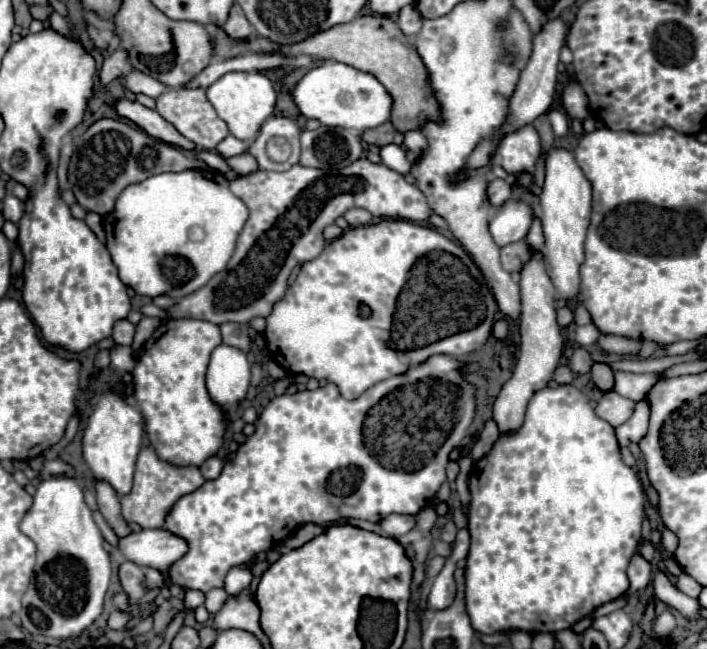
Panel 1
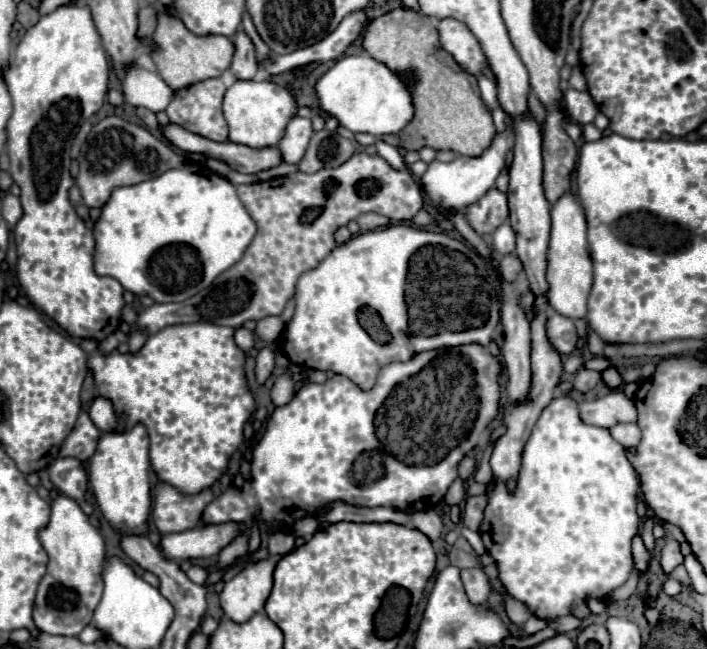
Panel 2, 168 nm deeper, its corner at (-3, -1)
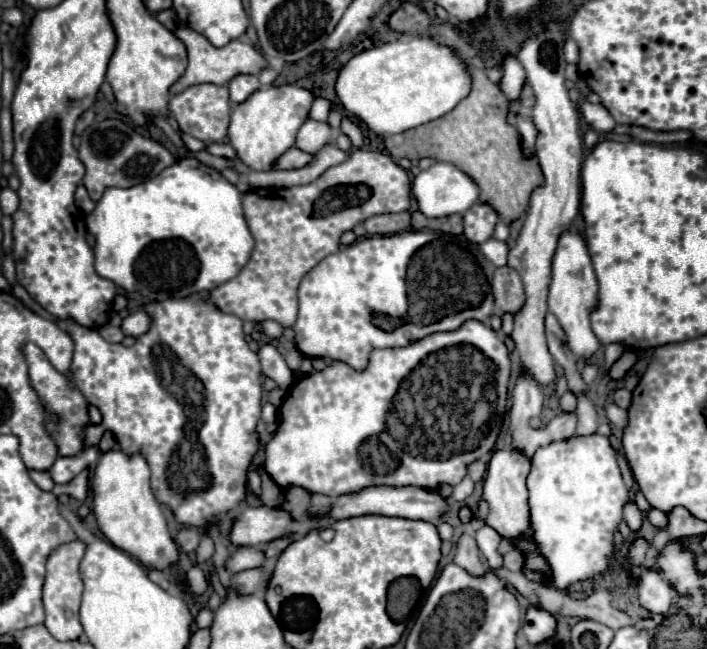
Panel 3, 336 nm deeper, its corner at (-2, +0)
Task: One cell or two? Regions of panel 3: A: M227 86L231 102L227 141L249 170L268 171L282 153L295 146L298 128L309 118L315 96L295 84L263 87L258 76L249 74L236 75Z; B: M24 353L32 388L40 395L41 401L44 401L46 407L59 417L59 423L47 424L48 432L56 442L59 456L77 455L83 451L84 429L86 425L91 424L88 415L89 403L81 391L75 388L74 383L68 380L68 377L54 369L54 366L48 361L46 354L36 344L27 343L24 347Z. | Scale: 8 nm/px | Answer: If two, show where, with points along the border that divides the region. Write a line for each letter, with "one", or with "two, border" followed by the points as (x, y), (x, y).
A: two, border (261, 87), (254, 90), (244, 100), (231, 104)
B: one

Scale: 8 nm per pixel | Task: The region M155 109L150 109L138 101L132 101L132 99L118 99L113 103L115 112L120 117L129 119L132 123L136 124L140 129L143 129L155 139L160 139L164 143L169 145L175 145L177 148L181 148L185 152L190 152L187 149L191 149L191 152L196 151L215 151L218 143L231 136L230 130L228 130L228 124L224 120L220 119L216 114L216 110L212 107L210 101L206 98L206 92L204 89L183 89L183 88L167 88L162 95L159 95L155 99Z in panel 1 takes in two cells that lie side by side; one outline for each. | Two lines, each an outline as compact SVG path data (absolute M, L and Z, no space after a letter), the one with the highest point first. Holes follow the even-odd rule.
M167 88L155 101L156 112L158 112L163 119L168 121L168 123L171 123L173 127L176 128L176 131L185 137L187 141L194 144L196 153L201 151L214 152L218 143L226 139L229 135L231 136L230 130L228 130L228 124L218 117L216 110L212 107L210 101L207 100L204 89Z
M126 98L118 99L113 105L118 116L120 115L120 117L129 119L129 121L140 127L140 129L146 131L150 137L160 139L160 141L169 143L169 145L175 145L185 152L190 152L187 149L191 149L191 152L195 151L194 144L180 135L176 131L176 128L163 119L155 109L150 109L138 101Z

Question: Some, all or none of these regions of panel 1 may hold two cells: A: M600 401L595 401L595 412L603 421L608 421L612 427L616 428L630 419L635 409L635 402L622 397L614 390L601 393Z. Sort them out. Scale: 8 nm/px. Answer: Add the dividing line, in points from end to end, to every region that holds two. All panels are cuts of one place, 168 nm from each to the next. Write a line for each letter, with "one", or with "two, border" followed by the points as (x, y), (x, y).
A: one

